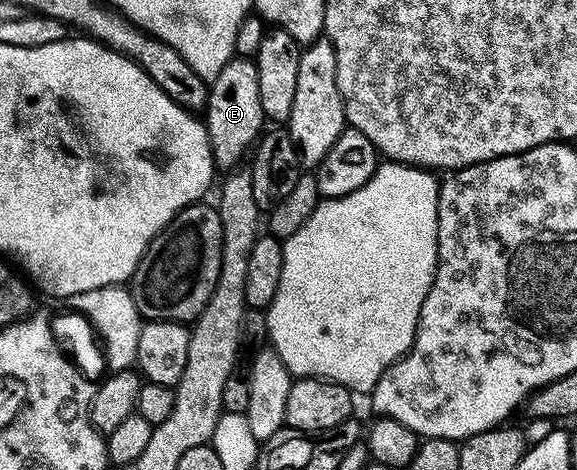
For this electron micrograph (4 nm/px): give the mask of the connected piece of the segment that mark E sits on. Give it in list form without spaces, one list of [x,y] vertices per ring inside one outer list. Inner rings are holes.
[[[232,58],[210,82],[203,121],[216,168],[223,173],[230,172],[240,164],[243,153],[254,146],[266,122],[264,112],[261,111],[257,69],[252,58]]]

